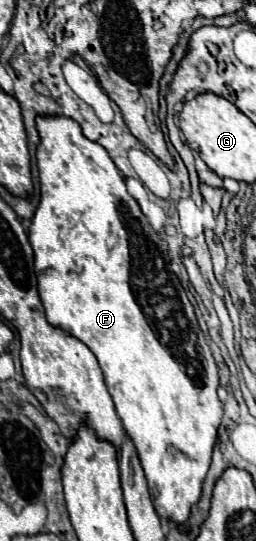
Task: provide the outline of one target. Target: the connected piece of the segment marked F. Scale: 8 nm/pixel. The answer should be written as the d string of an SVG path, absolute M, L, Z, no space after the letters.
M36 117L36 129L40 135L40 143L36 147L36 159L38 159L38 173L40 173L40 201L38 207L32 215L30 227L28 227L28 239L30 245L34 249L34 273L36 273L36 281L38 281L38 293L42 299L42 305L46 309L46 317L52 325L62 327L64 331L68 331L70 335L78 337L84 345L88 345L88 349L96 355L108 391L114 399L116 405L116 413L122 419L122 425L126 429L126 433L130 435L130 439L134 441L146 479L148 479L148 487L150 487L150 495L152 501L156 505L156 511L160 517L166 519L174 519L174 521L186 521L190 515L190 507L192 503L198 501L200 491L202 491L202 481L208 473L208 465L210 465L210 457L212 457L212 447L216 443L216 433L218 433L218 425L222 419L222 403L216 395L218 389L218 367L216 361L206 345L204 333L198 327L192 303L186 297L184 287L180 285L178 277L170 271L170 255L168 255L168 245L162 239L160 233L156 233L150 223L148 217L142 213L138 201L128 193L126 183L122 173L118 171L116 163L110 159L108 151L102 145L96 145L94 141L88 141L88 137L84 137L80 125L76 125L76 121L72 121L70 117Z

